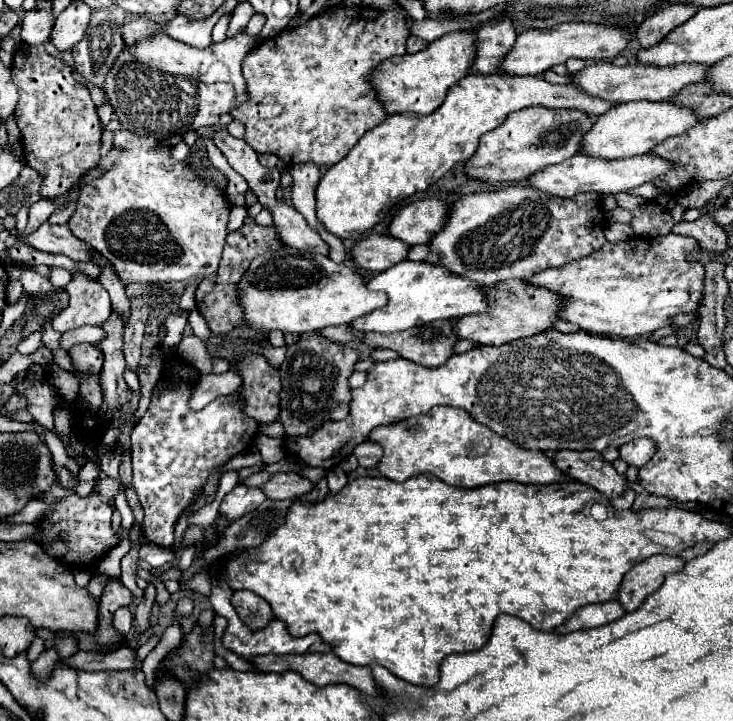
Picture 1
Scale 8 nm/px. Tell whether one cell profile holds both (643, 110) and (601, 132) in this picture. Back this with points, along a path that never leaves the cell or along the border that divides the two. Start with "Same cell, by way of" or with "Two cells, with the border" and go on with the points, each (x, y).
Same cell, by way of (621, 120)

